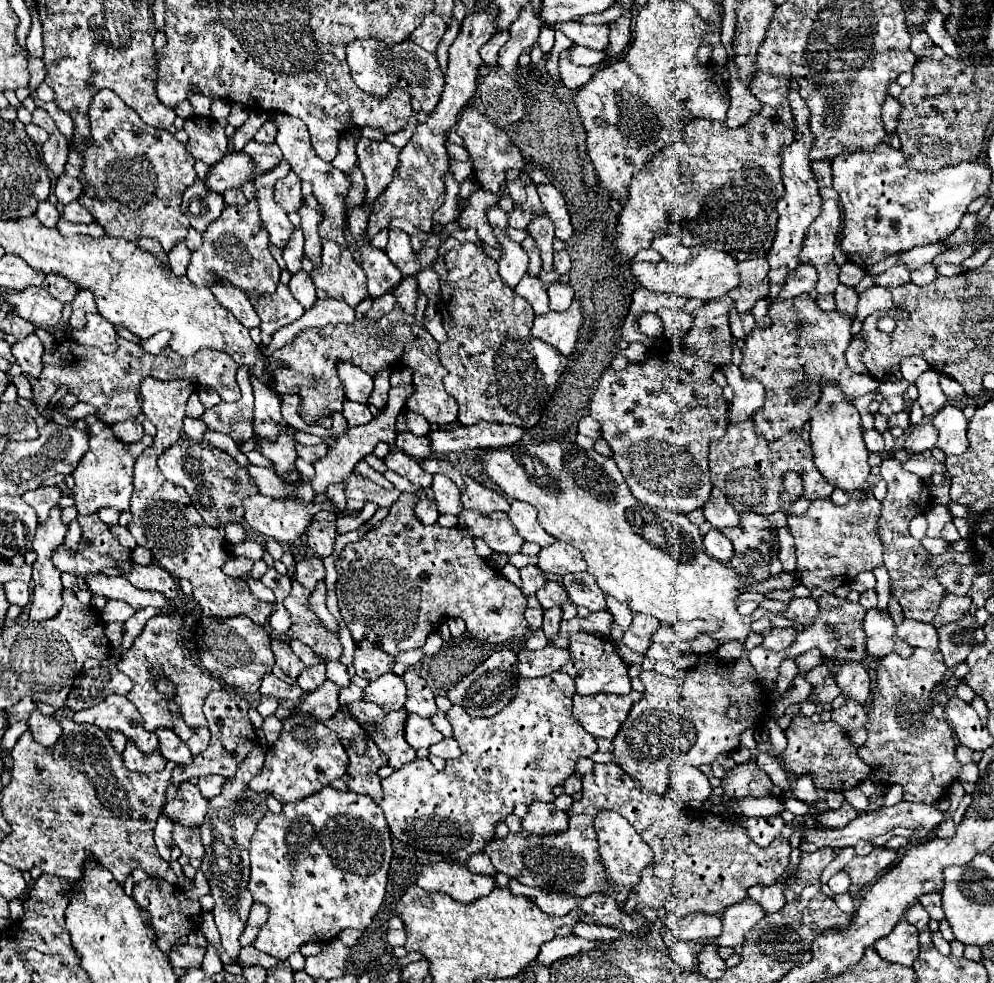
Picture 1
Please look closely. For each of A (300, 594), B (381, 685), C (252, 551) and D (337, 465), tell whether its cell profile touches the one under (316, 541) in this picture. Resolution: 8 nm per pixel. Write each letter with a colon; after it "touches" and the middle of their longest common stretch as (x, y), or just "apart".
A: apart
B: apart
C: apart
D: apart

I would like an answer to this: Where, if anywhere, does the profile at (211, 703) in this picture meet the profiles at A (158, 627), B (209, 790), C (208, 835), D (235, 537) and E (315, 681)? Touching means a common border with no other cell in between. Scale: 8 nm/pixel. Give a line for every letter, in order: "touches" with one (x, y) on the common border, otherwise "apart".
A: touches (204, 702)
B: touches (212, 774)
C: touches (241, 764)
D: apart
E: apart

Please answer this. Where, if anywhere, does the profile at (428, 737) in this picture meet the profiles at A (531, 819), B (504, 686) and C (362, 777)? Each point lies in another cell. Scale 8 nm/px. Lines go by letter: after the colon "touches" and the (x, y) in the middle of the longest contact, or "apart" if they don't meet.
A: apart
B: apart
C: apart

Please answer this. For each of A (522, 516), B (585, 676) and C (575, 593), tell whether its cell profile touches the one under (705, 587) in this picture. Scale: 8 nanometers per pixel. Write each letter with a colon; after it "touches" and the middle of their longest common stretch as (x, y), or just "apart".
A: touches (537, 517)
B: apart
C: touches (596, 582)

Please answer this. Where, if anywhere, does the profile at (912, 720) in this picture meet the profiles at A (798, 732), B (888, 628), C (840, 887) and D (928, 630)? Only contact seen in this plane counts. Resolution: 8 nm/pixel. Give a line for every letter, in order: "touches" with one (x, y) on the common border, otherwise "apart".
A: touches (864, 762)
B: touches (896, 653)
C: apart
D: touches (928, 649)

